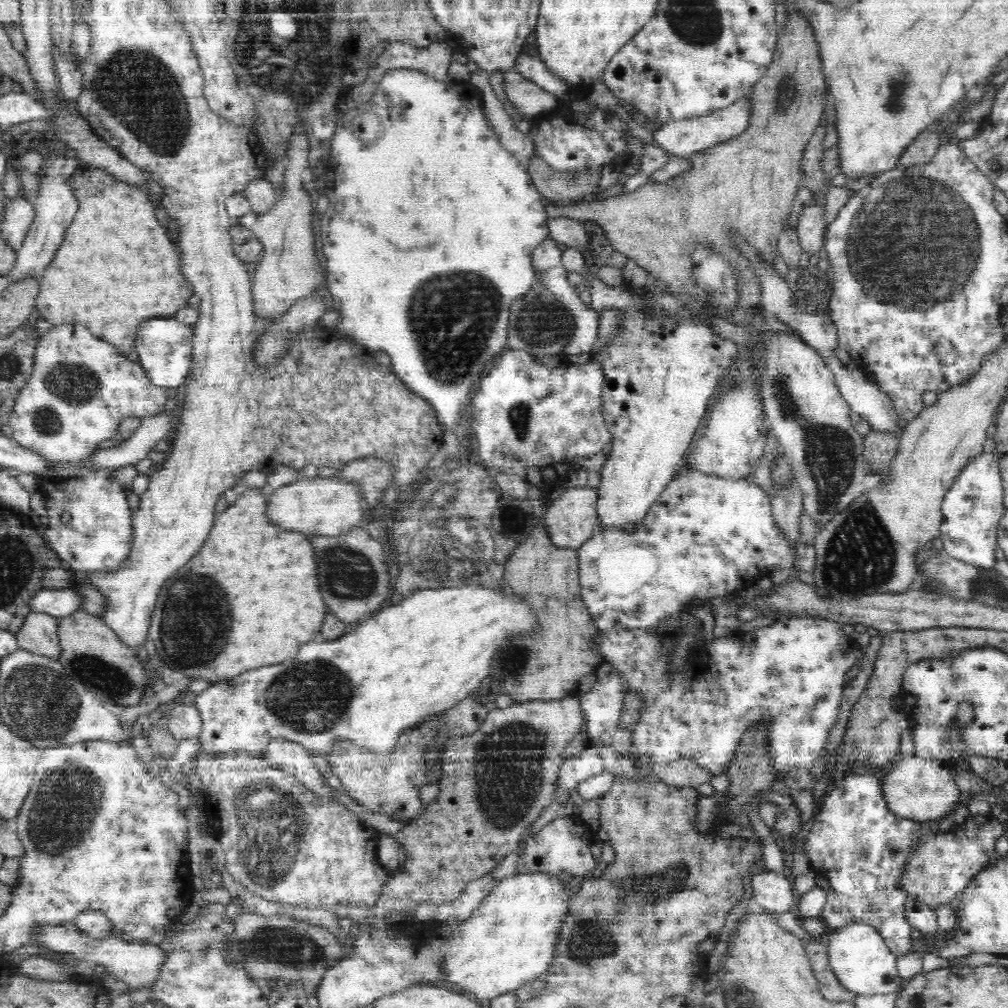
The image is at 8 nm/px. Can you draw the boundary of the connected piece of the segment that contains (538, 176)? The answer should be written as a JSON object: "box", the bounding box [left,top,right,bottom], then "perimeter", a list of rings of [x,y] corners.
{"box":[528,158,602,203],"perimeter":[[[531,158],[528,175],[547,201],[576,203],[578,198],[589,198],[599,191],[598,180],[602,169],[579,169],[574,173],[558,173],[544,163],[544,158]]]}

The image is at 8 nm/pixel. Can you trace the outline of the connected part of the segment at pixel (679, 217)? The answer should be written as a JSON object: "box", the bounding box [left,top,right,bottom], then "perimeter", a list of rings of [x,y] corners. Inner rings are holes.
{"box":[547,14,829,316],"perimeter":[[[790,14],[788,22],[792,24],[792,38],[779,38],[775,48],[772,62],[768,65],[764,76],[752,87],[749,95],[752,104],[750,113],[749,128],[740,137],[733,138],[732,141],[718,143],[716,146],[700,151],[698,154],[688,158],[690,170],[680,173],[663,183],[648,182],[641,185],[634,192],[614,196],[614,198],[604,199],[604,202],[592,202],[582,206],[552,206],[547,208],[548,216],[552,218],[571,218],[577,221],[592,220],[604,230],[608,241],[614,246],[613,250],[622,253],[630,260],[634,260],[638,266],[642,266],[646,272],[651,272],[652,278],[667,284],[667,292],[674,294],[677,298],[694,300],[700,304],[704,300],[704,292],[700,292],[700,287],[692,284],[692,256],[688,256],[688,248],[696,248],[696,244],[708,244],[709,248],[720,248],[719,252],[724,252],[732,264],[740,264],[740,306],[742,310],[748,310],[752,316],[762,312],[767,316],[773,315],[762,307],[760,301],[760,281],[754,273],[754,267],[748,263],[748,257],[744,257],[738,249],[734,249],[733,237],[740,235],[748,243],[759,258],[766,264],[774,264],[776,254],[779,254],[779,235],[785,230],[785,225],[792,210],[792,202],[796,200],[798,188],[801,187],[801,161],[803,160],[803,149],[815,134],[816,128],[822,124],[822,114],[829,98],[826,92],[829,88],[822,72],[820,54],[812,28],[808,30],[802,26],[807,17],[800,18],[800,14]],[[786,154],[786,172],[792,172],[788,178],[764,178],[768,176],[772,164],[780,164],[782,156]]]}

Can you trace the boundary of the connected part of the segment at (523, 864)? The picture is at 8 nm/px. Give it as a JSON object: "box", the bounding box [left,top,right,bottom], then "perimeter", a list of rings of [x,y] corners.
{"box":[515,817,596,876],"perimeter":[[[558,817],[547,823],[539,832],[527,835],[519,844],[524,846],[522,854],[518,858],[515,873],[551,872],[551,874],[568,874],[568,876],[590,876],[596,860],[592,858],[590,844],[584,840],[578,840],[578,832],[572,830],[574,822],[570,818]]]}

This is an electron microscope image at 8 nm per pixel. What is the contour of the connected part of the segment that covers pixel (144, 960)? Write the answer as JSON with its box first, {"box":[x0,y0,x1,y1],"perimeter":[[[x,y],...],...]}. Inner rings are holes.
{"box":[34,922,166,990],"perimeter":[[[70,922],[62,926],[40,926],[34,941],[55,953],[72,954],[73,959],[89,962],[93,966],[102,965],[111,976],[126,982],[132,990],[141,987],[152,989],[160,974],[160,966],[166,960],[166,954],[158,945],[150,946],[148,942],[126,941],[114,935],[105,940],[96,940],[80,932]]]}

